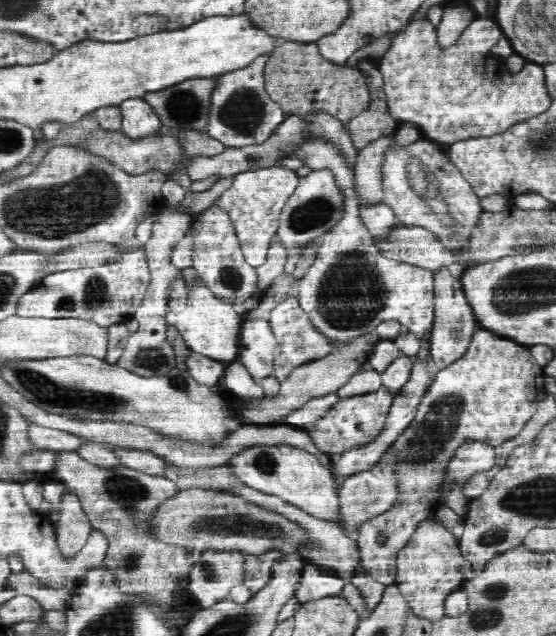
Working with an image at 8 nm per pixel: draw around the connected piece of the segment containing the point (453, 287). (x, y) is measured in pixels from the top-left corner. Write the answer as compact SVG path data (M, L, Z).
M447 267L438 268L434 272L434 293L434 324L429 338L429 350L431 362L442 369L465 356L477 323L471 307L468 306L461 280L452 277Z

